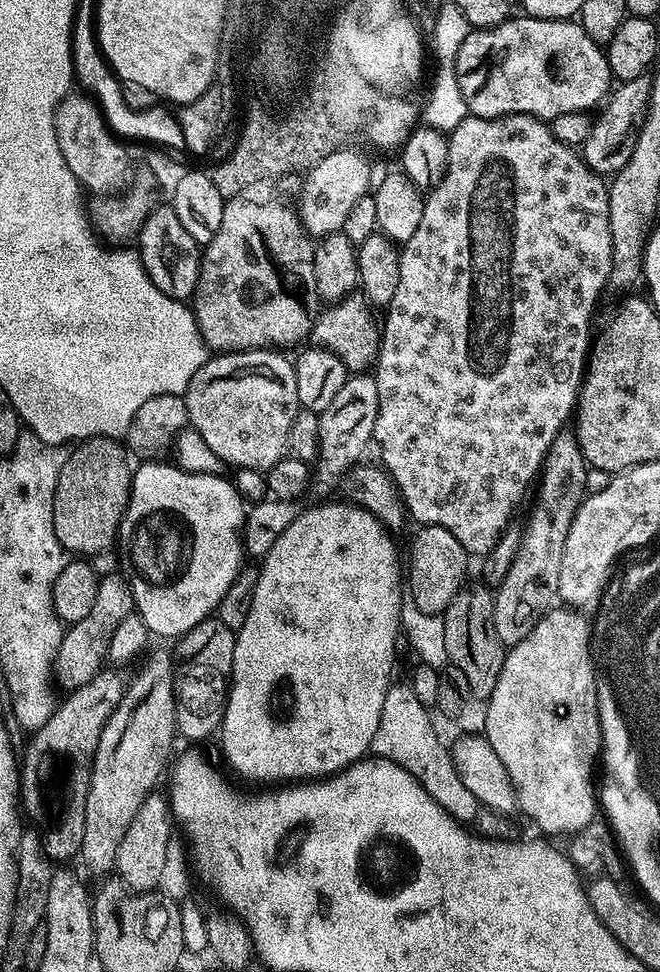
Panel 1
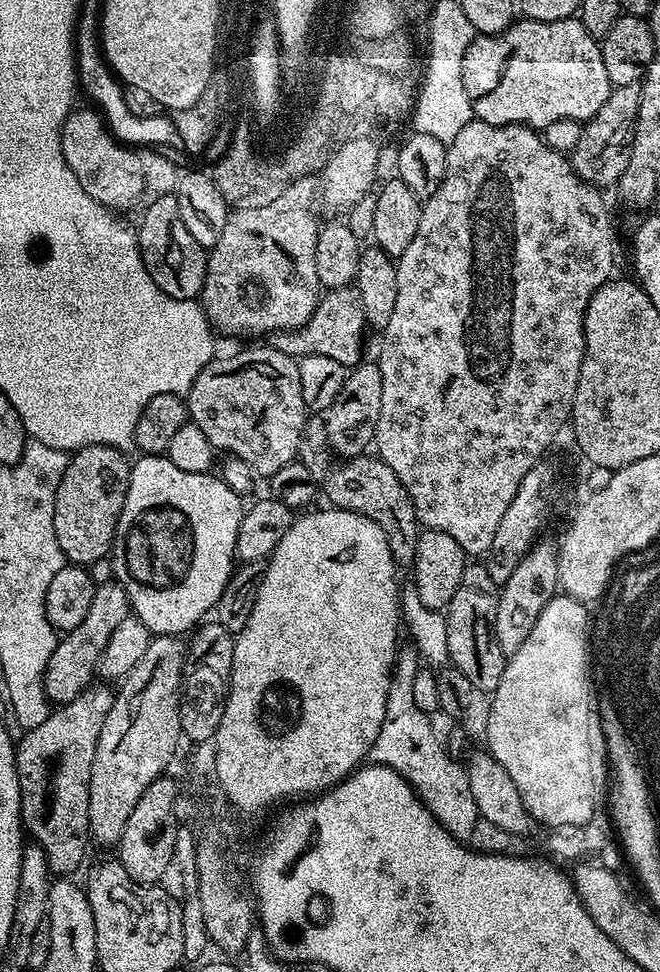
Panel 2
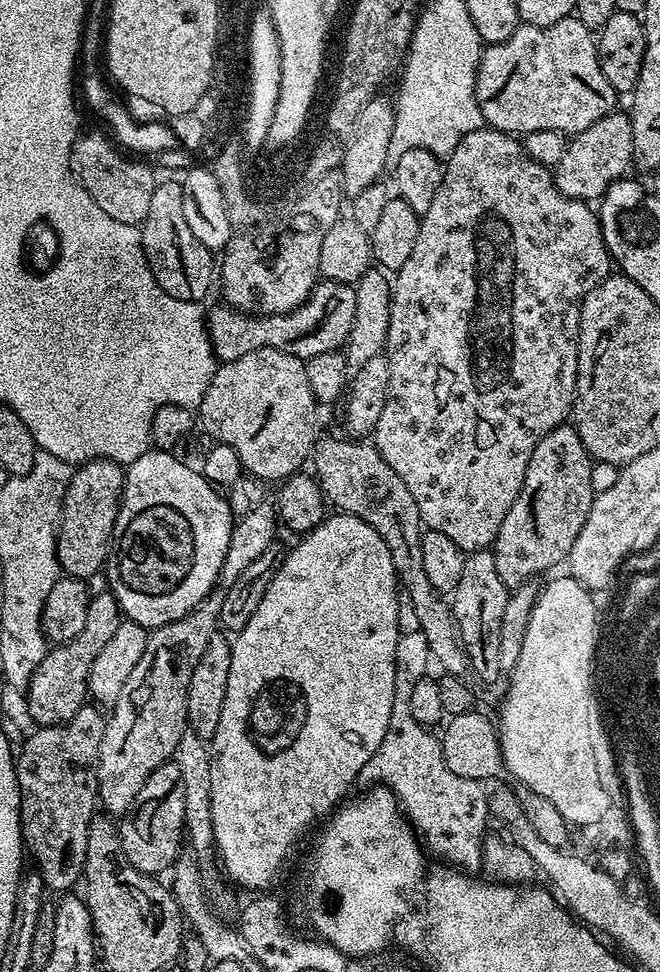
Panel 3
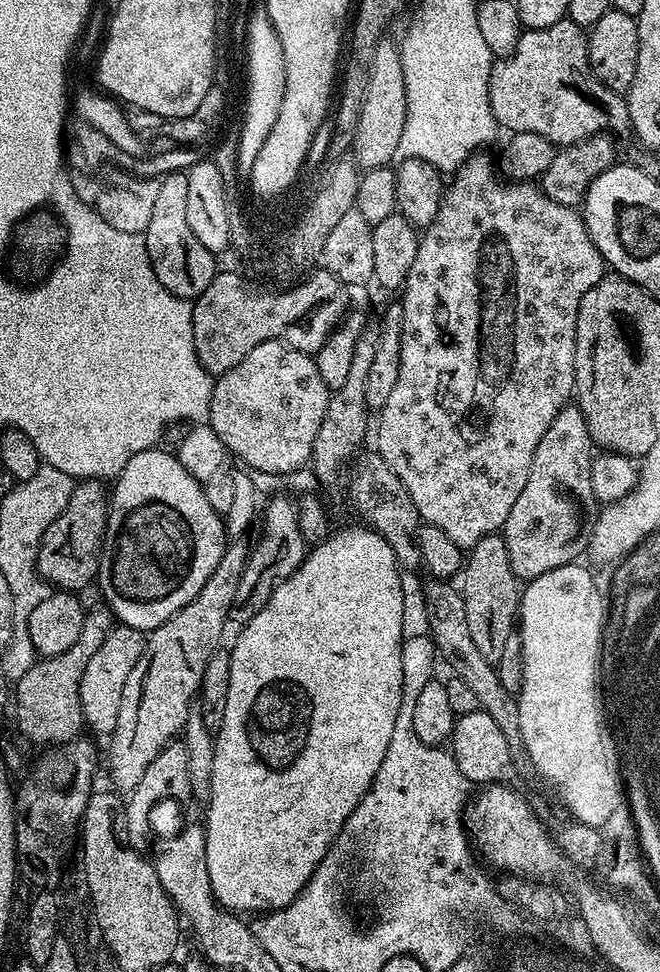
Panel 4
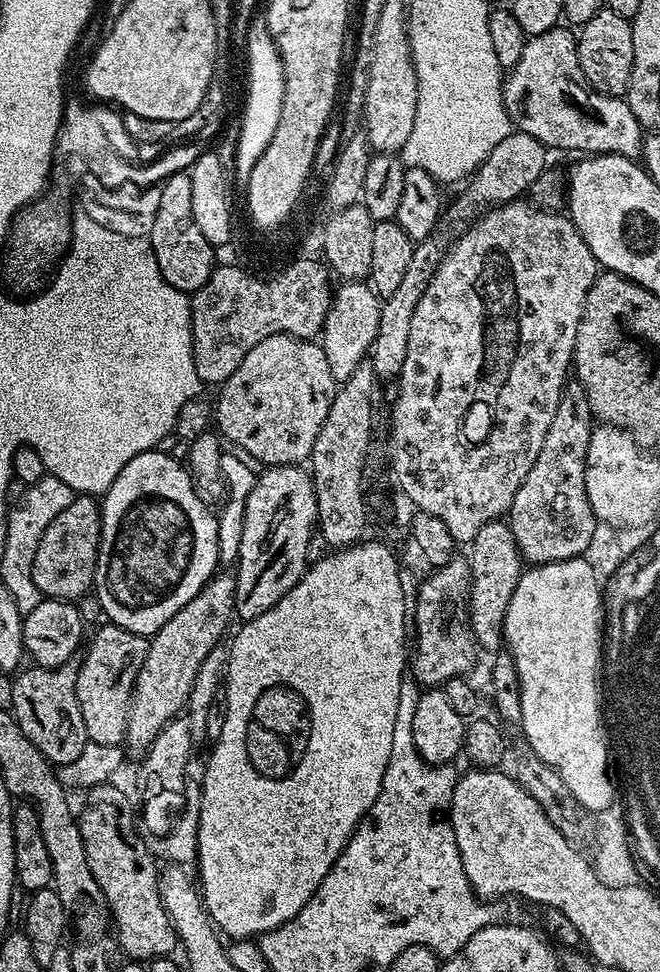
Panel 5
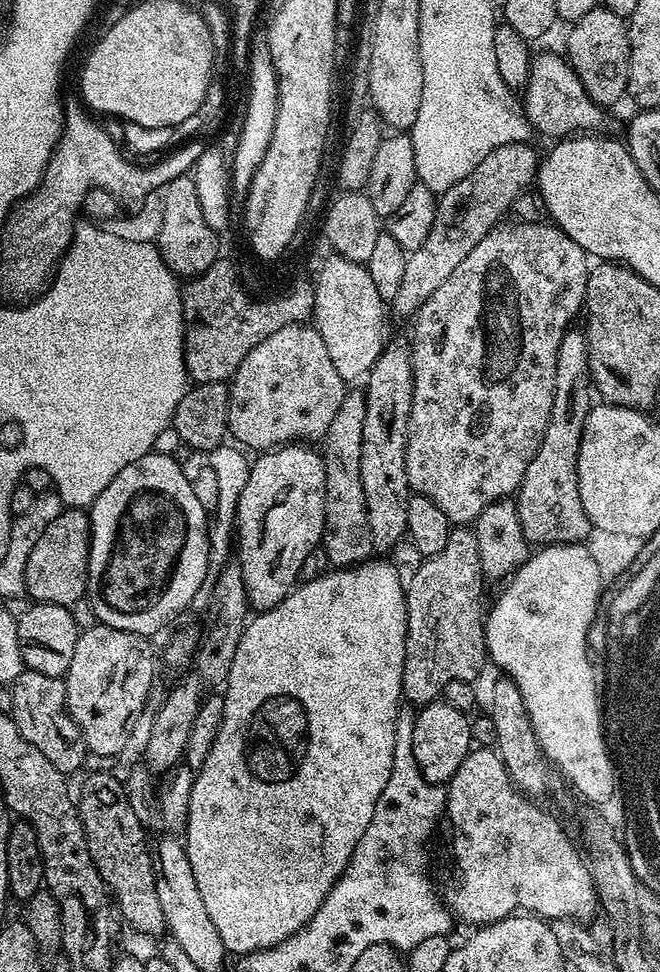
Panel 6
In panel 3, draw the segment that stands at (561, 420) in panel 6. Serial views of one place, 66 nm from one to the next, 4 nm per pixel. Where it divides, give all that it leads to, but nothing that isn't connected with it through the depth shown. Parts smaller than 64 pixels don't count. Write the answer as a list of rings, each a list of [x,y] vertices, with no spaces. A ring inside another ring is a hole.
[[[571,423],[560,424],[538,446],[534,446],[534,454],[530,454],[530,466],[526,470],[526,478],[518,498],[514,498],[514,506],[502,518],[502,526],[498,526],[496,541],[490,549],[494,558],[494,568],[498,570],[498,578],[508,589],[527,583],[538,572],[548,572],[555,564],[563,565],[568,559],[568,552],[574,546],[582,526],[586,522],[586,514],[590,514],[592,497],[591,470],[594,461],[589,456],[586,446],[582,446],[582,438],[578,438],[576,429]]]

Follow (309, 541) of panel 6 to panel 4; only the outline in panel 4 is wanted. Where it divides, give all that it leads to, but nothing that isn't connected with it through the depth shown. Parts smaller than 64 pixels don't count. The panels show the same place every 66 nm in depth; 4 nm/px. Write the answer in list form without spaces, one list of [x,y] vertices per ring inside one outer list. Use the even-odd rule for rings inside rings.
[[[276,496],[268,505],[265,503],[258,526],[259,524],[260,537],[257,538],[256,544],[254,540],[251,545],[246,570],[242,570],[242,582],[238,582],[238,590],[234,594],[232,603],[231,619],[235,623],[237,620],[237,625],[240,626],[247,624],[250,618],[254,618],[254,614],[258,614],[258,610],[262,610],[262,606],[266,606],[273,590],[283,580],[290,578],[290,574],[294,574],[294,570],[302,559],[299,510],[295,499],[291,500],[288,496]]]

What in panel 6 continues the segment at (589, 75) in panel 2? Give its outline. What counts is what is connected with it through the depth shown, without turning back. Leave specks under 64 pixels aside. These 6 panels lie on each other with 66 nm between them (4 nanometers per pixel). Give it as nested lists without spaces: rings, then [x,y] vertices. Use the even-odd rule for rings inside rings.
[[[544,52],[532,61],[532,69],[522,89],[522,107],[533,129],[551,138],[567,138],[577,134],[596,134],[604,124],[605,109],[586,94],[576,71],[563,55]]]

